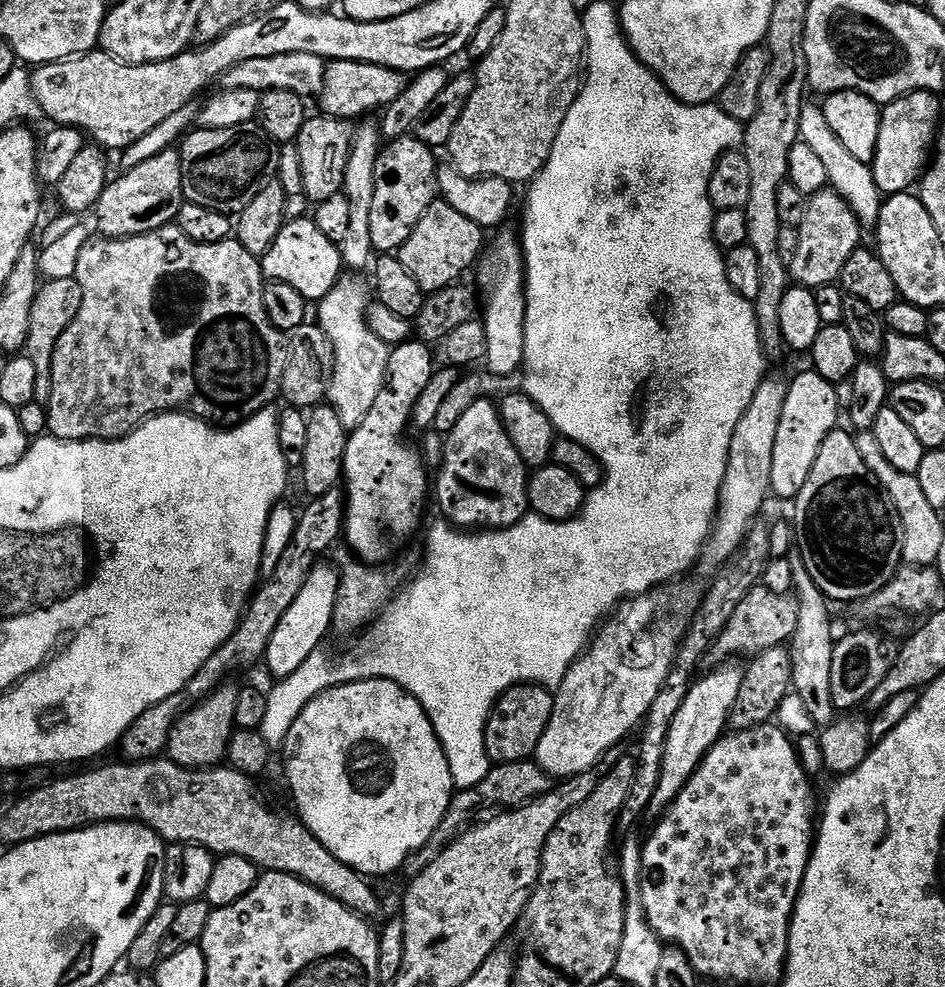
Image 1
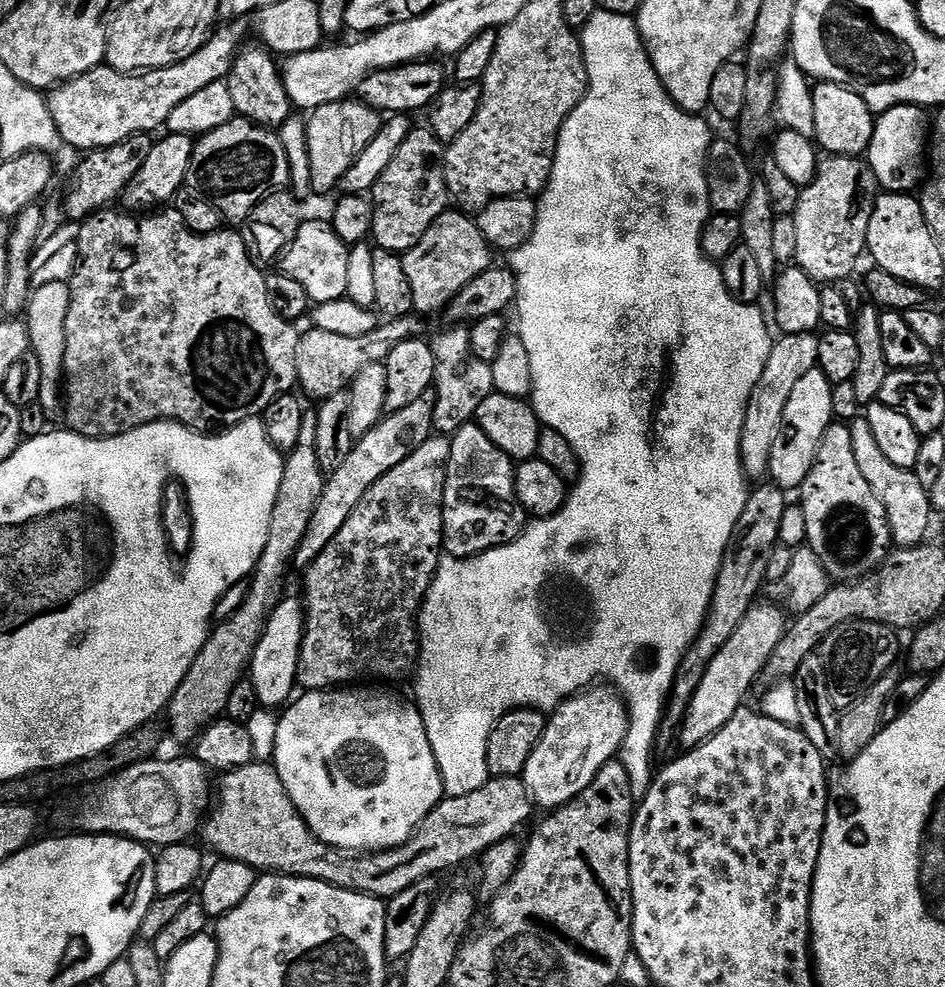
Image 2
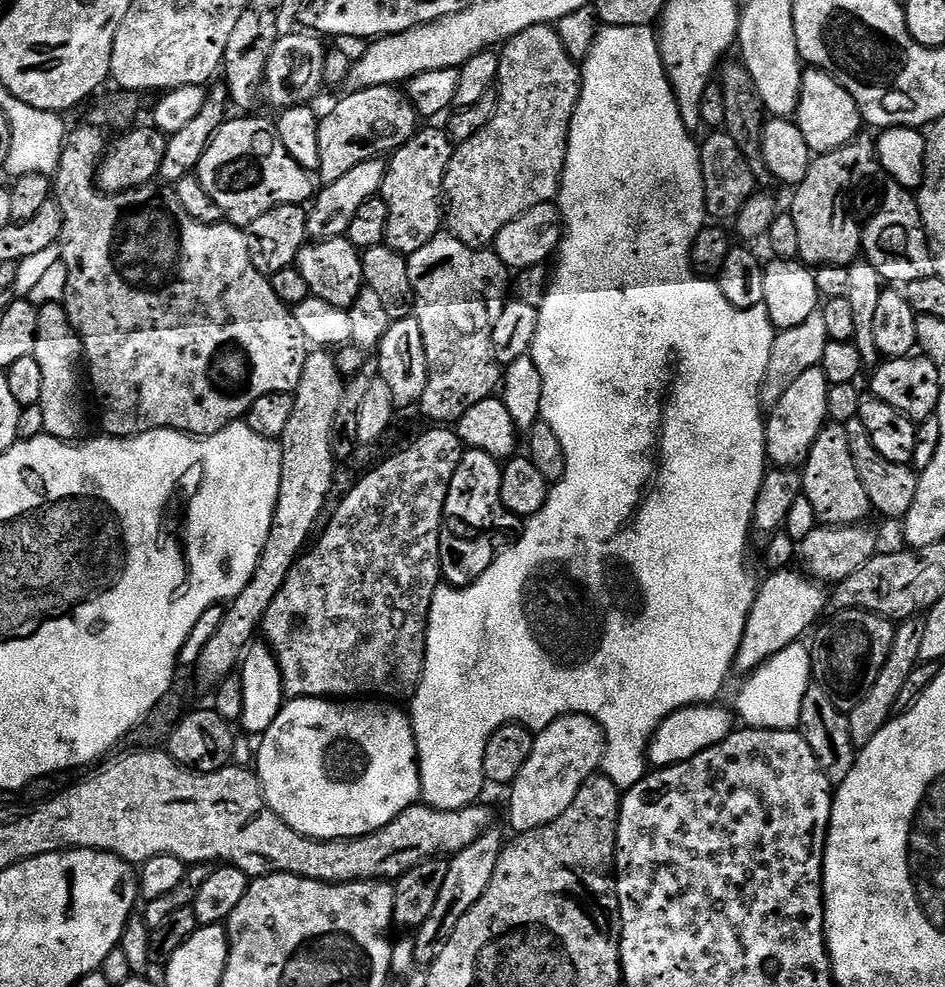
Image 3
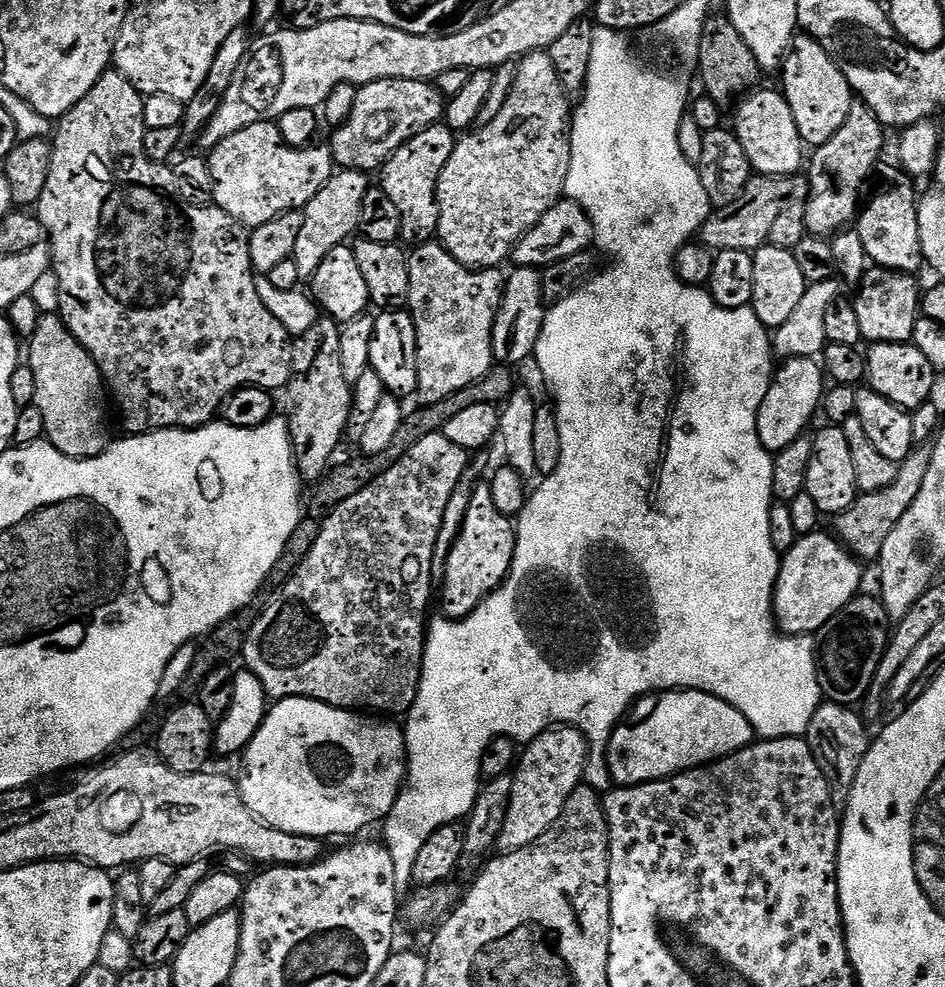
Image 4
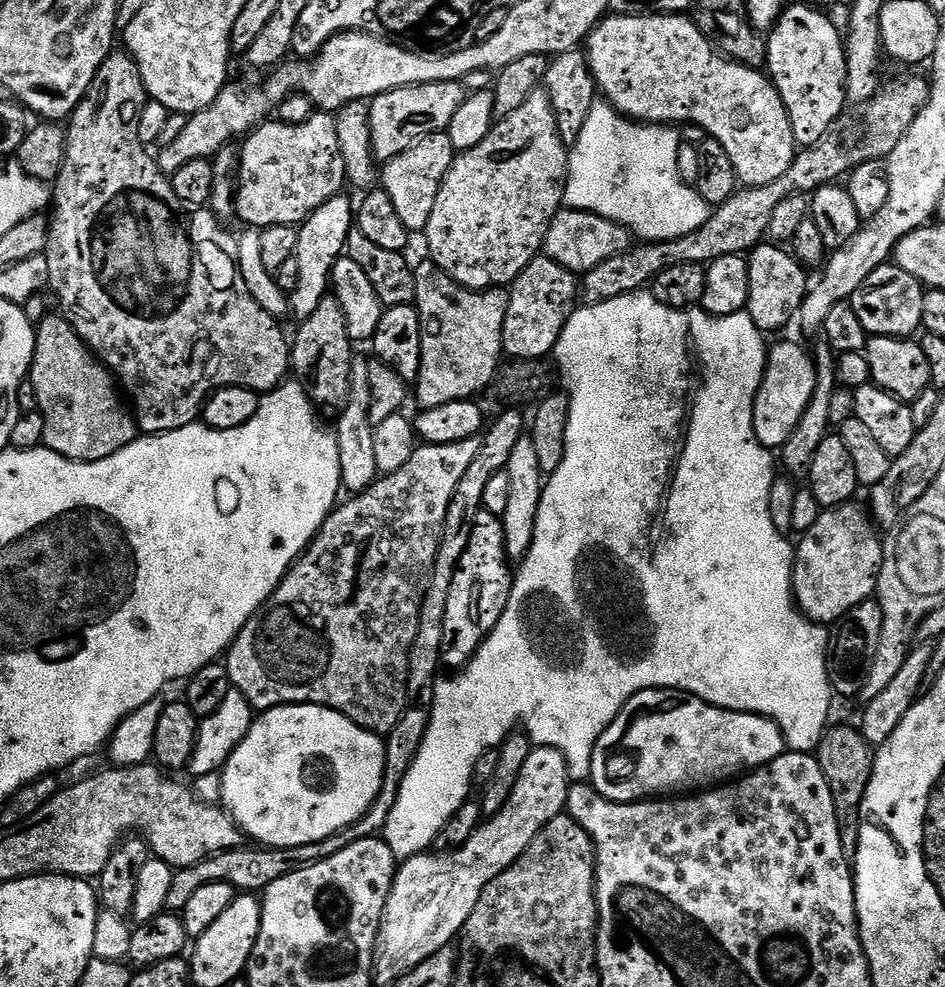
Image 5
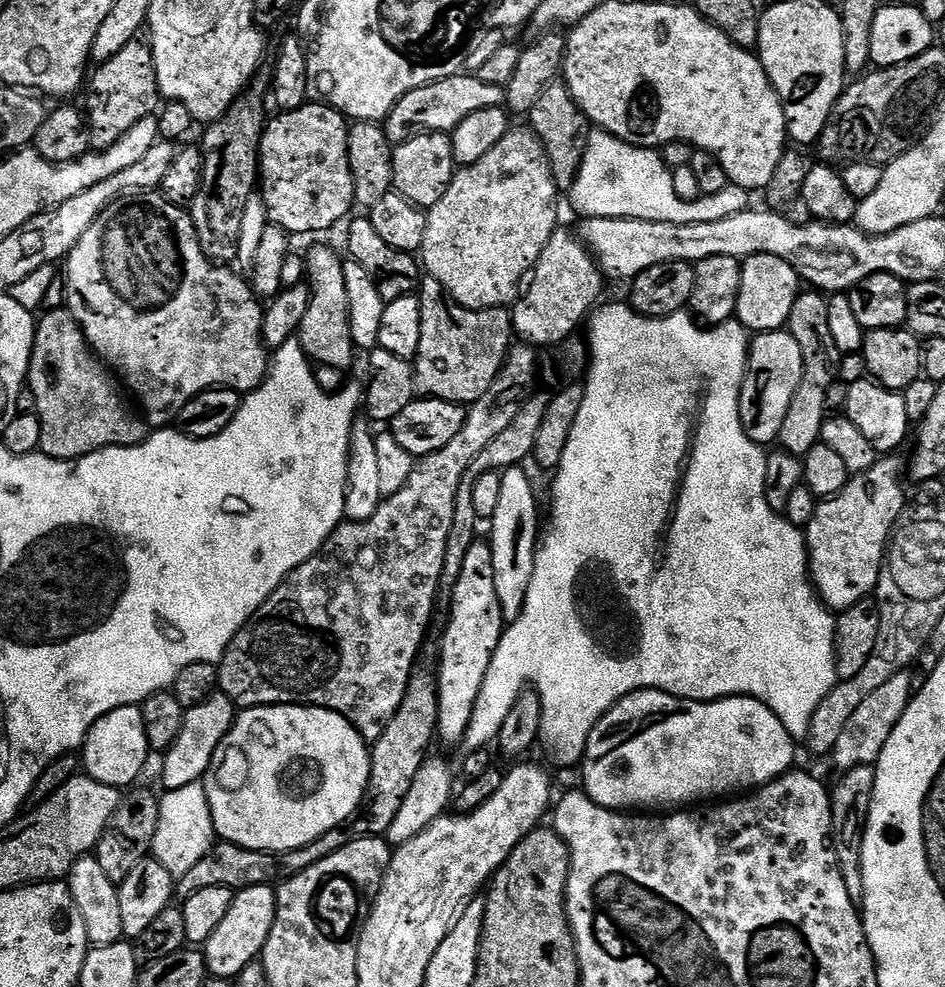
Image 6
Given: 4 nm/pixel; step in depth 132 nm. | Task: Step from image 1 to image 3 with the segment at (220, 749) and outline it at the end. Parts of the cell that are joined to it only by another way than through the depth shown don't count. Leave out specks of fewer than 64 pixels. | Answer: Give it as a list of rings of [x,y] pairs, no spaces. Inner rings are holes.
[[[309,351],[302,366],[302,378],[296,391],[291,393],[293,408],[289,420],[278,439],[282,454],[282,482],[278,486],[278,506],[274,510],[270,538],[266,538],[266,546],[246,590],[225,607],[228,609],[224,617],[219,617],[213,637],[206,642],[200,660],[194,665],[197,678],[204,684],[219,686],[227,676],[237,671],[246,649],[253,643],[252,635],[255,632],[257,635],[264,623],[270,602],[278,598],[278,590],[282,590],[290,570],[305,551],[308,535],[317,531],[320,511],[327,506],[328,495],[333,495],[338,471],[332,425],[336,423],[336,415],[342,411],[343,404],[340,403],[344,400],[344,384],[345,377],[341,376],[331,351]]]

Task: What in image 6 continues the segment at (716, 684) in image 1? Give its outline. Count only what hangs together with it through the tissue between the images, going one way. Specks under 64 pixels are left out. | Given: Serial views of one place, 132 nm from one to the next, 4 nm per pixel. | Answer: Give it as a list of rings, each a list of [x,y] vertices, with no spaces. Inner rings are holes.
[[[896,454],[881,455],[876,464],[870,466],[870,470],[855,473],[836,496],[829,496],[817,503],[812,521],[806,527],[808,571],[812,573],[816,595],[833,613],[845,612],[850,606],[854,606],[854,602],[867,600],[875,593],[892,529],[896,527],[896,521],[906,507],[904,488],[900,485],[900,475],[905,475],[906,464],[898,457]]]

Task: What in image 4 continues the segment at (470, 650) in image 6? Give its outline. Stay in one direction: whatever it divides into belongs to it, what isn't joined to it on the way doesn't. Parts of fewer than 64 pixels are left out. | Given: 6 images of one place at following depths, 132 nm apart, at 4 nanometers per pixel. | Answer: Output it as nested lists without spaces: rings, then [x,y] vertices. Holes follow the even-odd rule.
[[[477,483],[474,494],[470,498],[470,510],[466,510],[466,522],[462,522],[462,530],[450,550],[450,558],[446,558],[446,570],[442,587],[438,592],[438,604],[447,619],[455,622],[469,616],[470,613],[491,592],[495,592],[508,576],[512,568],[512,559],[516,549],[515,523],[498,506],[494,506],[494,498],[490,494],[490,483]]]

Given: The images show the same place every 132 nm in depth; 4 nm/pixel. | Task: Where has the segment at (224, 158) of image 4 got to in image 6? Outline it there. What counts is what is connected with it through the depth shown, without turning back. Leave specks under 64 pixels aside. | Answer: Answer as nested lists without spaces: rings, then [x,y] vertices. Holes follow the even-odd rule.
[[[305,102],[301,105],[300,108],[294,109],[292,111],[281,111],[279,114],[276,114],[276,117],[269,119],[264,126],[264,135],[260,137],[260,174],[258,177],[258,194],[264,200],[264,205],[266,206],[266,210],[268,211],[268,219],[273,224],[277,224],[279,228],[284,228],[290,234],[297,234],[296,232],[324,232],[327,228],[332,228],[336,223],[341,220],[341,222],[347,221],[349,219],[350,213],[348,211],[351,208],[354,208],[356,204],[356,199],[354,198],[354,178],[350,174],[350,154],[348,153],[348,130],[350,124],[349,121],[340,113],[337,108],[329,108],[327,104],[322,104],[319,102]]]

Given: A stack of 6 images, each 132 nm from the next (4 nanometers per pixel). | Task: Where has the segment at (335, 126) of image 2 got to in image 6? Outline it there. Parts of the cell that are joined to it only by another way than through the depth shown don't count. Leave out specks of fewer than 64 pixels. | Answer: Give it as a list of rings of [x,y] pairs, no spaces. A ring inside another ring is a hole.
[[[457,74],[418,90],[410,90],[410,94],[398,98],[394,110],[390,110],[390,114],[382,122],[382,127],[388,135],[388,141],[395,146],[422,132],[451,134],[465,118],[470,118],[470,114],[475,114],[478,110],[499,108],[503,104],[503,87],[482,82],[476,74]]]

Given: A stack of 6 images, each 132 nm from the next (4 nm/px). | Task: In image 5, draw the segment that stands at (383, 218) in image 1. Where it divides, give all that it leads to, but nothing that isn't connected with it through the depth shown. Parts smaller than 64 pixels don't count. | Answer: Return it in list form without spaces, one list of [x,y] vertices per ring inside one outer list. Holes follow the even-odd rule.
[[[435,132],[426,134],[417,144],[410,145],[402,150],[402,154],[390,158],[383,165],[382,187],[386,194],[390,194],[394,211],[398,213],[398,218],[402,218],[402,226],[406,226],[409,234],[423,233],[427,229],[430,214],[434,214],[434,202],[438,202],[438,194],[442,190],[442,182],[457,155],[448,133]]]

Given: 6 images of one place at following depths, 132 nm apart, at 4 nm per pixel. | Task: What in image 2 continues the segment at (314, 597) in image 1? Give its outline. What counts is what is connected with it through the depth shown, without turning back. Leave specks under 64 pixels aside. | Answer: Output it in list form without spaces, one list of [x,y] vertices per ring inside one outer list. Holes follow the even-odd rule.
[[[299,599],[281,600],[280,605],[269,614],[268,624],[254,650],[250,679],[256,691],[257,705],[265,709],[276,710],[287,705],[297,691],[296,666],[297,658],[300,656],[300,643],[304,637],[304,614],[304,605]]]

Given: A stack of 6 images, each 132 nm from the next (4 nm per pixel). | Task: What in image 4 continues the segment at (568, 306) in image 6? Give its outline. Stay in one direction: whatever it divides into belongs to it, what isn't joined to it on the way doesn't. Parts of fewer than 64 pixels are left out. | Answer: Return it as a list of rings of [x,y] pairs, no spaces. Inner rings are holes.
[[[513,267],[511,271],[507,273],[504,297],[500,299],[500,309],[496,311],[492,327],[492,354],[495,363],[500,366],[517,366],[523,360],[533,359],[546,315],[541,273],[534,268]]]

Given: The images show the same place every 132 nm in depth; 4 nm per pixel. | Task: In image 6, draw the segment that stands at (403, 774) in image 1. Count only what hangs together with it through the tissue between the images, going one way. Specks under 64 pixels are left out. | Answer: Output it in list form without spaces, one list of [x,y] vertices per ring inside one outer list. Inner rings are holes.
[[[302,704],[245,708],[232,721],[232,728],[218,746],[202,781],[206,798],[210,798],[217,837],[259,852],[279,854],[305,848],[354,814],[368,785],[371,761],[369,745],[340,712]]]

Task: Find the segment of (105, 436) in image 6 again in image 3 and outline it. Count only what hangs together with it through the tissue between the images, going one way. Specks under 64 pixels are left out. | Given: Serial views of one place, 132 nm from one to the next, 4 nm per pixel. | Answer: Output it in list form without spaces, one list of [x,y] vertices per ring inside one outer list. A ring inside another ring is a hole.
[[[63,303],[42,304],[38,308],[38,334],[31,359],[41,371],[41,392],[38,403],[38,424],[47,435],[76,442],[85,435],[84,408],[80,405],[80,376],[82,380],[82,357],[84,348],[72,328]]]

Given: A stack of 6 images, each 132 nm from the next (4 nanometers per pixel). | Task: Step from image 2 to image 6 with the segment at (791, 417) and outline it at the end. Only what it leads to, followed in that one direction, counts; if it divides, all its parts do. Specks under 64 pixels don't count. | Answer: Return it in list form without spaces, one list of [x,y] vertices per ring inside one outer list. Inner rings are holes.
[[[762,332],[751,337],[748,365],[740,387],[740,417],[746,434],[754,443],[769,446],[779,441],[782,422],[786,422],[786,410],[790,410],[790,402],[794,402],[794,390],[798,390],[803,369],[802,350],[791,332]]]

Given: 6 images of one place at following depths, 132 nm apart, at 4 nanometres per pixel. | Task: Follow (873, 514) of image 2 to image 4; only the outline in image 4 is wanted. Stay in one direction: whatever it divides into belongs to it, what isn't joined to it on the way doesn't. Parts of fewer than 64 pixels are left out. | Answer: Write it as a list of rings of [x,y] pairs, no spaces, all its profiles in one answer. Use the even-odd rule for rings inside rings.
[[[825,426],[812,436],[812,457],[806,470],[805,493],[789,503],[794,530],[798,536],[815,531],[818,527],[818,511],[835,514],[845,512],[857,498],[854,478],[854,458],[850,455],[850,442],[846,442],[843,427]]]

